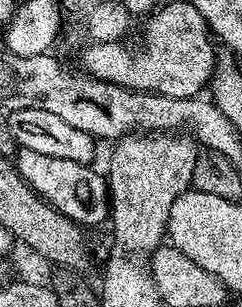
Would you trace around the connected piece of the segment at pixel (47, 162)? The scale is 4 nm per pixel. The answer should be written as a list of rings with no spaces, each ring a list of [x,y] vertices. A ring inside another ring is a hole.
[[[19,149],[16,154],[16,165],[18,167],[18,175],[32,187],[37,194],[49,206],[54,206],[65,216],[70,218],[82,228],[88,226],[98,226],[104,223],[110,216],[110,192],[108,182],[105,177],[102,178],[93,169],[93,165],[77,162],[76,160],[60,160],[60,156],[44,156],[41,152],[32,152],[31,150]]]

